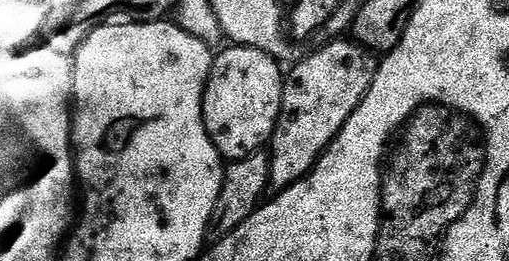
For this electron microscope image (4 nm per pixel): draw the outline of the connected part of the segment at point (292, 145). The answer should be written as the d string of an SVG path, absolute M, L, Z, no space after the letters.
M330 39L325 43L327 45L322 45L315 53L308 54L302 62L299 60L293 66L295 69L285 74L282 82L282 110L274 128L274 136L271 137L268 146L271 190L287 189L300 183L300 179L309 177L326 148L332 144L338 132L344 127L344 123L348 123L352 111L360 107L368 87L372 87L372 79L378 74L379 58L366 46L359 45L353 39Z

